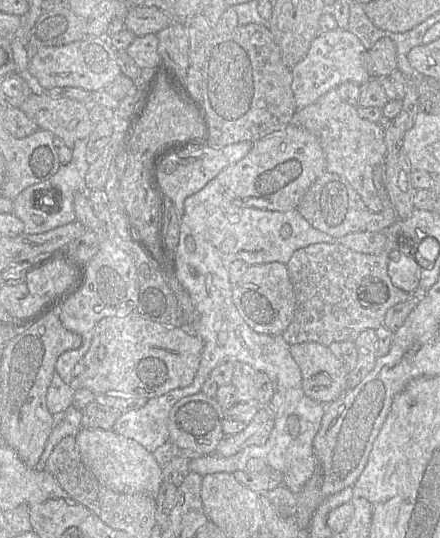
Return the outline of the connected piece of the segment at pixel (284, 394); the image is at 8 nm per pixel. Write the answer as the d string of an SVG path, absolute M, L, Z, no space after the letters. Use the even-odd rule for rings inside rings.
M217 178L187 197L181 218L179 244L174 250L175 278L190 295L198 313L198 320L190 331L204 344L199 368L189 386L151 398L140 409L121 413L112 430L133 439L153 453L169 441L169 413L180 399L201 392L210 372L219 363L232 361L249 364L257 372L266 373L274 386L274 395L269 406L274 412L275 425L269 438L261 446L248 446L228 457L216 452L196 456L190 460L188 468L190 472L203 477L212 473L245 471L249 459L262 459L271 469L282 475L284 485L257 493L268 498L281 516L295 515L296 495L315 470L313 439L320 428L325 405L305 395L301 370L290 353L290 345L282 335L257 333L242 318L233 302L229 268L236 260L243 260L249 265L272 262L287 265L295 251L316 243L335 244L338 240L311 226L297 208L279 212L237 206L226 195ZM284 225L290 225L292 228L289 238L281 235Z

